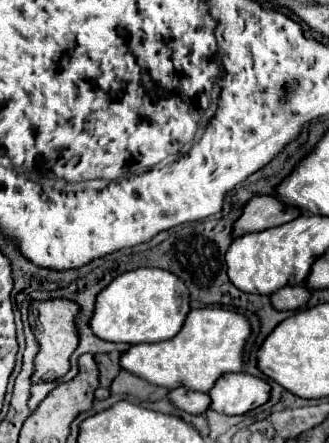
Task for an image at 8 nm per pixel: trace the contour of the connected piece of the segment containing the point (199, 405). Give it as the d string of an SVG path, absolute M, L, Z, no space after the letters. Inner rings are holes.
M187 388L171 390L167 398L171 400L171 404L177 410L187 412L187 414L203 414L209 408L209 396L207 394L193 392L193 390L187 390Z

